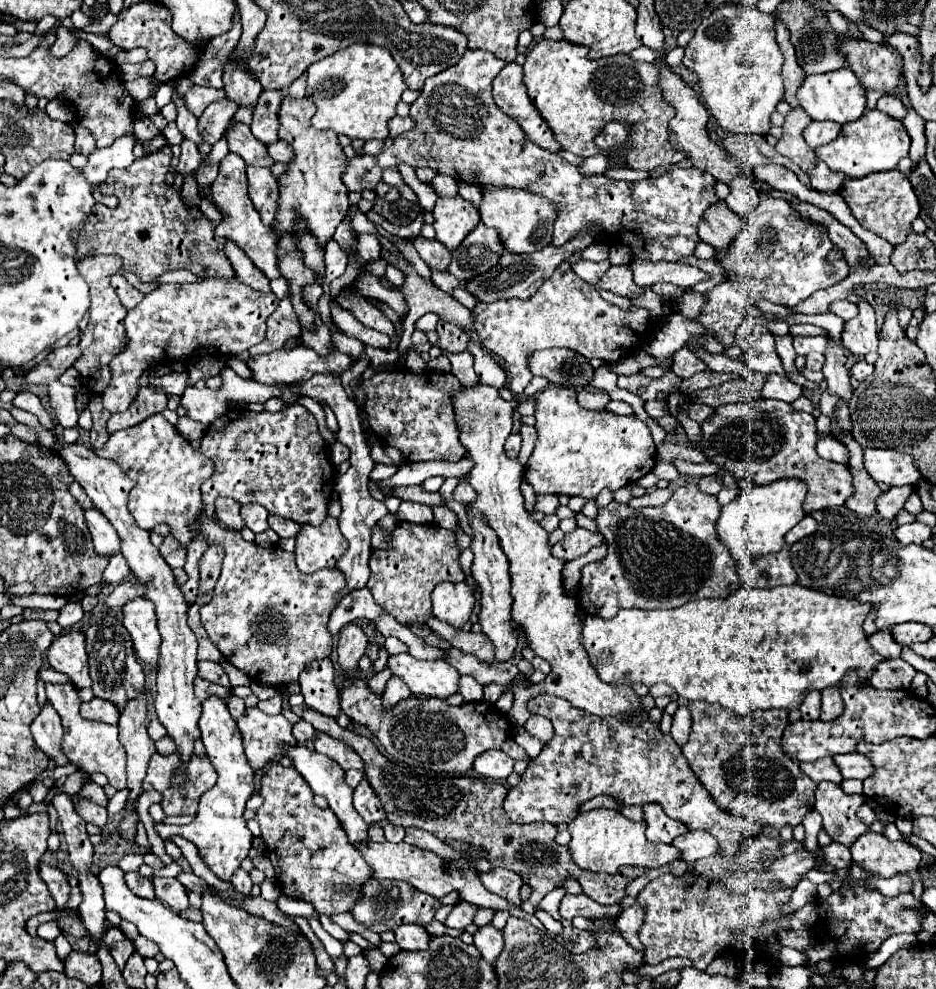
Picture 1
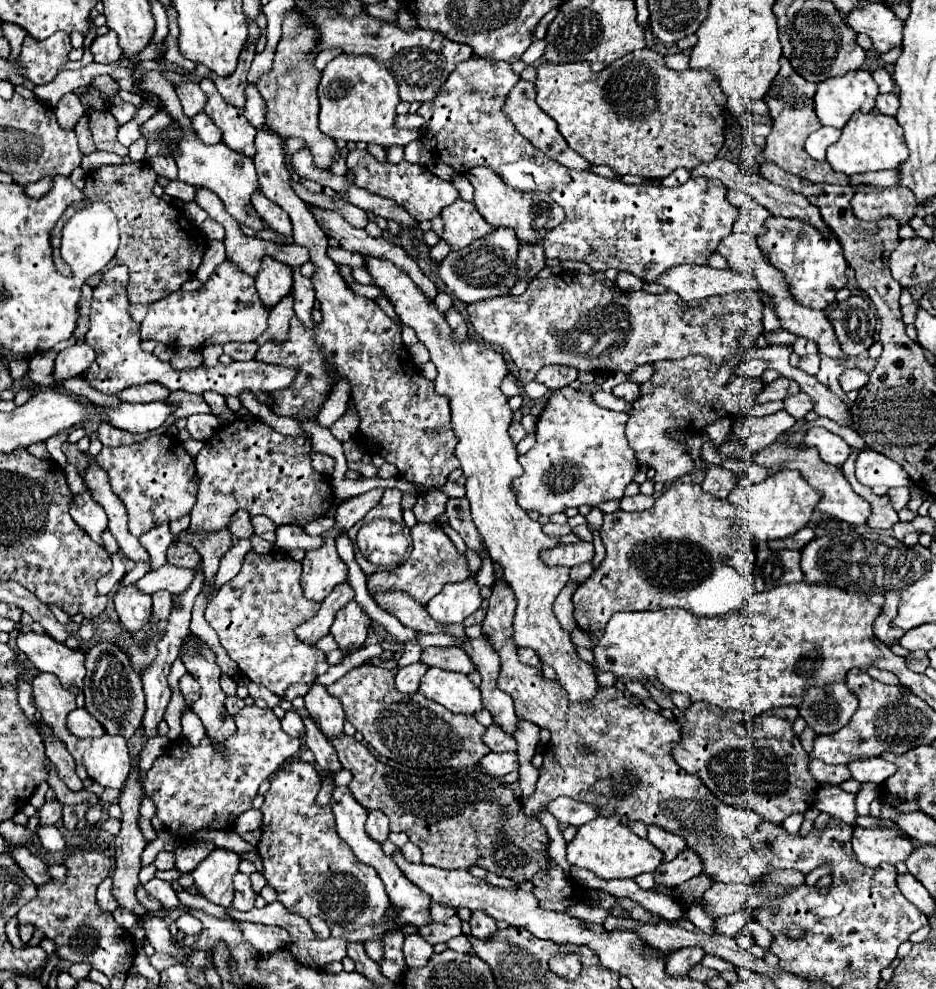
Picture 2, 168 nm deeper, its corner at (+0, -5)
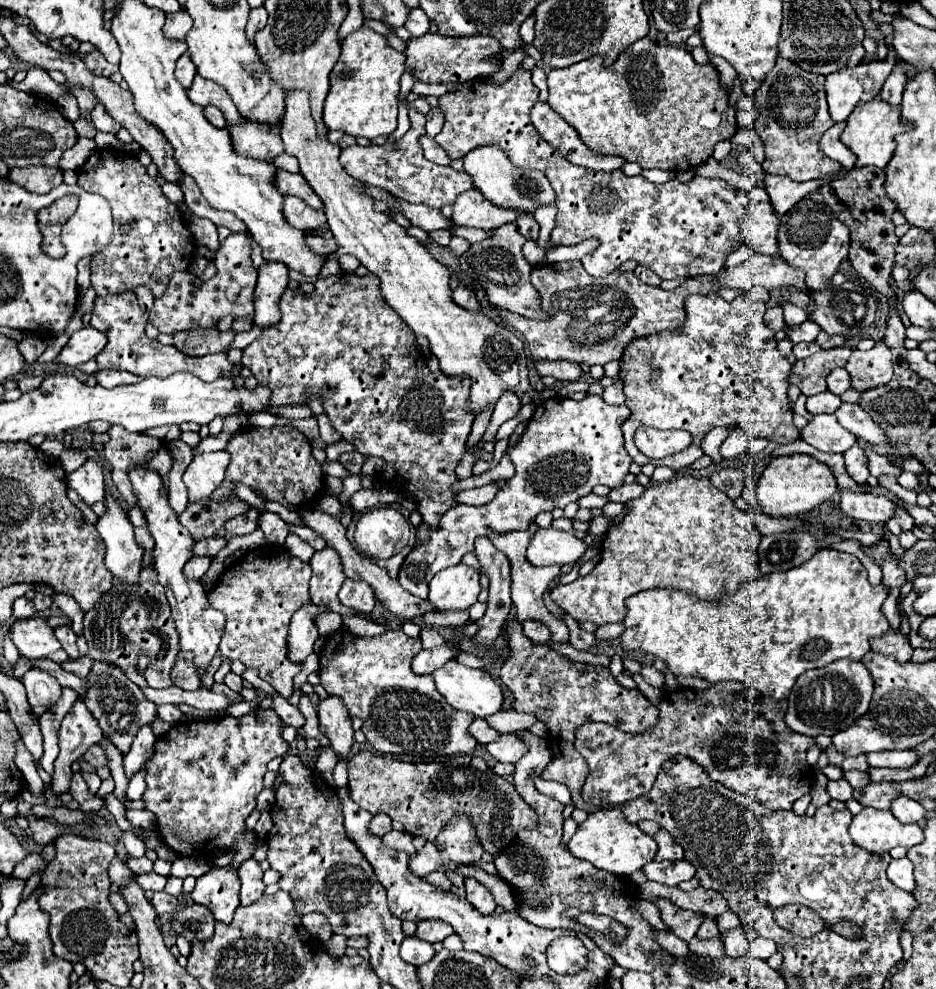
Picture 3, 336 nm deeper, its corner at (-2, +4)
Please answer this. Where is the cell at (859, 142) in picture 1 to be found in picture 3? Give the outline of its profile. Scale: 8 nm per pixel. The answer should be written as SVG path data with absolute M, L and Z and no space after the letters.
M873 99L867 103L857 103L857 107L853 109L853 113L847 119L841 141L857 155L857 167L875 165L879 169L885 169L885 165L889 163L895 151L895 135L901 133L903 127L905 125L901 121L899 105L889 105L883 99Z

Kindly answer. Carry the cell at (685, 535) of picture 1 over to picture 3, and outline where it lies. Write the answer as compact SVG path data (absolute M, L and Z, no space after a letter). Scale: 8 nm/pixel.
M679 477L679 479L671 479L671 481L663 481L663 483L655 483L653 487L645 489L645 493L637 499L631 501L631 509L625 513L625 517L621 519L621 523L617 525L611 525L607 529L607 533L603 535L601 539L601 557L599 557L599 563L585 575L585 577L577 577L573 583L567 583L567 585L557 585L555 591L551 591L551 599L565 611L569 613L575 621L583 623L583 621L591 621L591 623L597 623L597 625L607 625L607 623L617 623L617 621L623 621L625 615L627 615L627 605L625 605L625 599L643 591L643 589L653 589L653 587L675 587L675 589L685 589L685 591L691 591L695 593L697 597L701 599L717 599L723 591L735 591L739 589L739 585L747 583L747 581L753 581L759 577L759 555L757 555L757 547L759 547L759 541L761 541L761 533L759 529L755 527L753 519L749 517L747 511L741 511L735 507L735 503L725 495L721 493L719 489L715 489L711 485L709 479L705 477Z

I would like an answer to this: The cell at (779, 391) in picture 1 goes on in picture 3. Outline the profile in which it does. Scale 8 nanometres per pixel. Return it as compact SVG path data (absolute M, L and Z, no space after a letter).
M829 391L813 395L807 399L807 411L811 415L821 415L821 413L835 413L841 405L841 399L837 395L831 395Z

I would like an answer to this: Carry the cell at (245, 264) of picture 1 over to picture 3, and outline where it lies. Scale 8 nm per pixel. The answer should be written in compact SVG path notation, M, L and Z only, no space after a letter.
M307 235L307 243L309 243L309 247L311 247L315 253L319 253L319 255L327 255L327 253L337 251L337 241L335 241L335 239L325 241L325 239L321 239L321 237Z

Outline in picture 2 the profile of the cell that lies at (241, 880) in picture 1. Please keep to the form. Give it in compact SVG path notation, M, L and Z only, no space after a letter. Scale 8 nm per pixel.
M239 872L233 882L235 882L235 898L233 898L231 908L235 908L235 910L251 910L253 904L255 904L257 894L251 888L249 876L243 874L243 872Z

